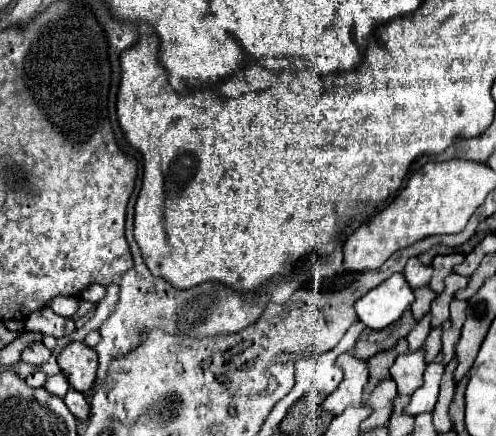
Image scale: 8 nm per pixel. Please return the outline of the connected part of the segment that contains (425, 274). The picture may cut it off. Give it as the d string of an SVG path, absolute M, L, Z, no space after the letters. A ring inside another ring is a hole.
M410 258L404 268L404 276L412 288L428 286L428 282L432 278L432 266L424 266L424 264L420 264L418 258Z

